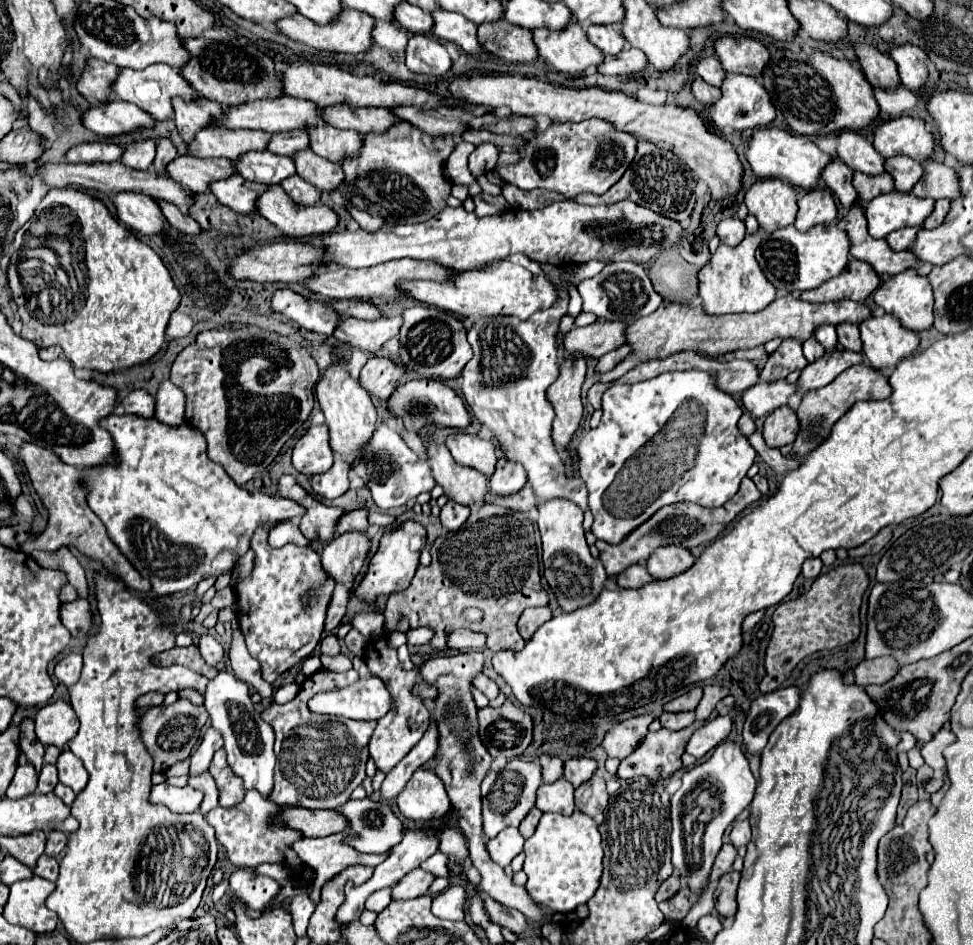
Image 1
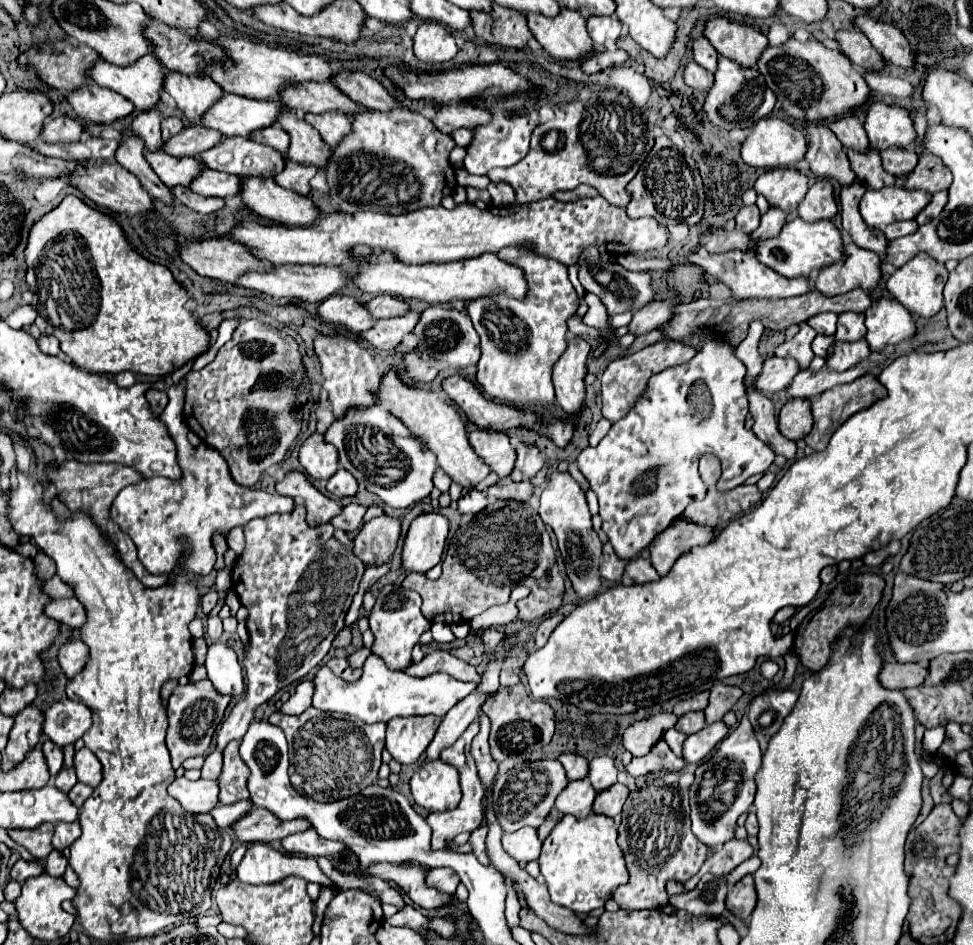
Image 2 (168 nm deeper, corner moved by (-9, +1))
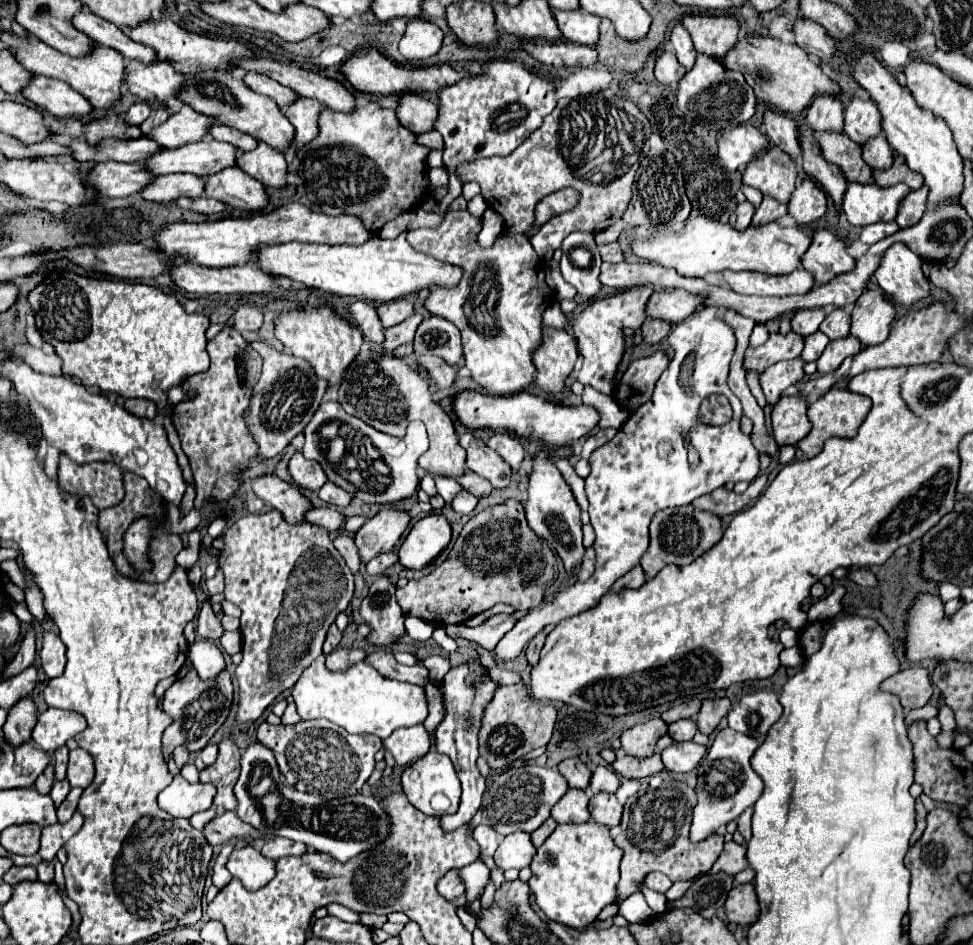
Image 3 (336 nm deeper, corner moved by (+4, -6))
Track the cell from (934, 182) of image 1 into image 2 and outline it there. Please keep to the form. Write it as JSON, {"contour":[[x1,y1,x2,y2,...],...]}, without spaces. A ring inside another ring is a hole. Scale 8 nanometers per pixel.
{"contour":[[923,152,919,156,917,168,913,170,913,174,905,178,903,186,909,190,925,190,929,194,935,194,941,190,949,190,951,182,953,182,951,170,945,168,945,164,937,156]]}

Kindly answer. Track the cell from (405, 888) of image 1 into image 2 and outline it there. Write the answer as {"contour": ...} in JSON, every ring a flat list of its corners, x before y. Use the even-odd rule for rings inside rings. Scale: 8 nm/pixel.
{"contour":[[431,868,425,876,425,882,427,886,437,888,445,894,453,894,459,884,459,876,451,868]]}

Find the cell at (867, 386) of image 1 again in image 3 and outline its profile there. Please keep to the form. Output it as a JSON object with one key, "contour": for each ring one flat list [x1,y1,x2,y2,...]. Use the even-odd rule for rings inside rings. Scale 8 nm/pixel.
{"contour":[[832,387,824,397,814,401,808,407,808,419,812,423,812,431,798,443,798,447,804,451,806,457,816,457,822,451,822,445,830,437,854,437,860,423,870,411,870,399,858,393,852,393,848,389,836,389]]}

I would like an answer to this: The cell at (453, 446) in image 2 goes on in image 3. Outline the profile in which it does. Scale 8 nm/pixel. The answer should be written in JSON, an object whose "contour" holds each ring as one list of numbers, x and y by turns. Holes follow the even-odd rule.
{"contour":[[364,341,362,351,344,371,338,393,338,401,346,413,392,437,404,437,406,425,410,425,412,421,422,421,428,429,430,449,418,459,418,465,426,469,426,473,460,477,466,471,466,451,458,443,458,435,454,431,450,415,432,399,428,379,400,357,386,353,378,343]]}

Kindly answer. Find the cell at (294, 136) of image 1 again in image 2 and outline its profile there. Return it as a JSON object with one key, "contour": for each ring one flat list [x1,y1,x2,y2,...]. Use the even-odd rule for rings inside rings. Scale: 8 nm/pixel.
{"contour":[[273,124,273,128,263,128,261,132,253,132,251,138,259,144,277,148,281,154,287,154,287,150,289,150,289,134,277,124]]}

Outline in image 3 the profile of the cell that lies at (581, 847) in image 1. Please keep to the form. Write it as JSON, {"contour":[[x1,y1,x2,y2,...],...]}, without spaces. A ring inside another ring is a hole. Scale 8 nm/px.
{"contour":[[586,821,582,825,558,825,554,833,536,851,530,865,532,877,528,881,536,905,556,923,572,929,590,927,598,913,618,901,616,885,620,881,620,859,624,851,614,843,606,825]]}

